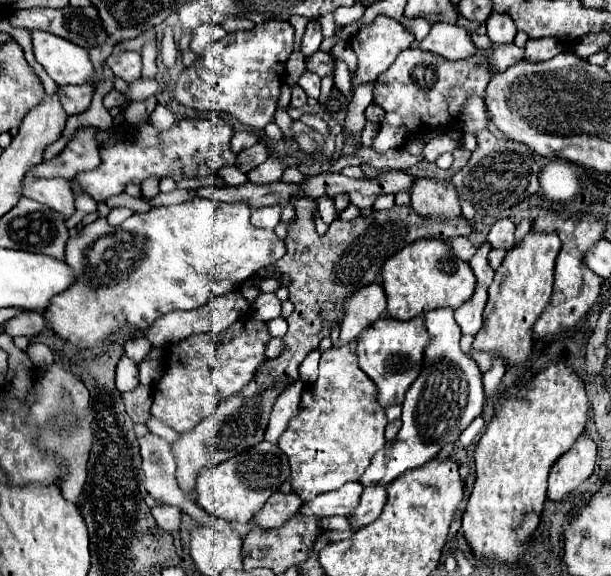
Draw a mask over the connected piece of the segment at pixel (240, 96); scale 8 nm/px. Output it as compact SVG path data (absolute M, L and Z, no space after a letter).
M268 21L256 25L250 31L228 33L220 41L214 41L204 57L198 57L196 63L182 71L176 81L176 101L186 107L194 107L200 111L226 111L238 117L242 123L262 129L274 119L276 103L280 97L280 85L284 81L284 65L286 59L294 51L294 27L288 21Z

